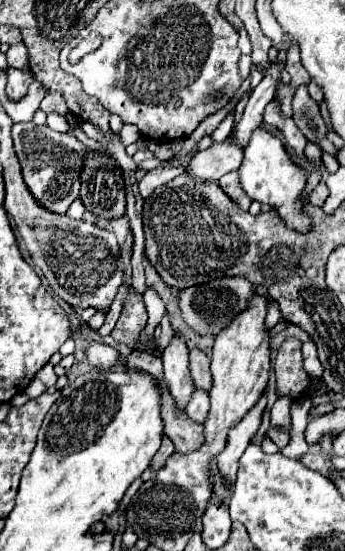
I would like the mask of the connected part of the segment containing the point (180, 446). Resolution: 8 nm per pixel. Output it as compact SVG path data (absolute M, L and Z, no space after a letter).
M159 381L159 391L161 391L161 419L165 427L165 435L173 441L175 451L179 453L189 453L199 449L199 443L203 443L203 427L187 417L183 413L173 395L169 393L167 385Z

